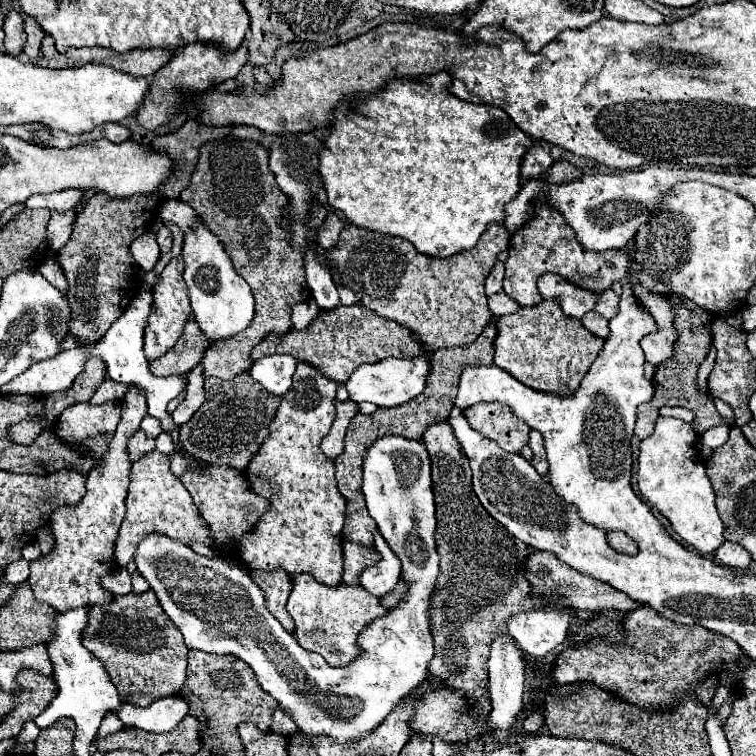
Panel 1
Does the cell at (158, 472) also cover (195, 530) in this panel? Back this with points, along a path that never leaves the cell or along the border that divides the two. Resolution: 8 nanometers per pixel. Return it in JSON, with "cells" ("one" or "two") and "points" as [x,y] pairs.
{"cells":"one","points":[[164,493],[181,500],[189,509]]}

